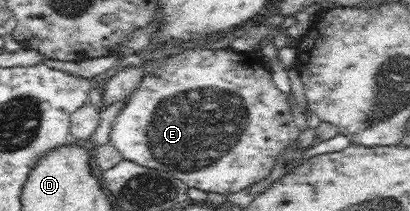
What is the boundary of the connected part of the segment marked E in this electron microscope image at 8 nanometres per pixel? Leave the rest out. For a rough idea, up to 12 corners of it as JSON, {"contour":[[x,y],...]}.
{"contour":[[186,50],[113,120],[121,158],[230,195],[300,130],[262,58]]}

